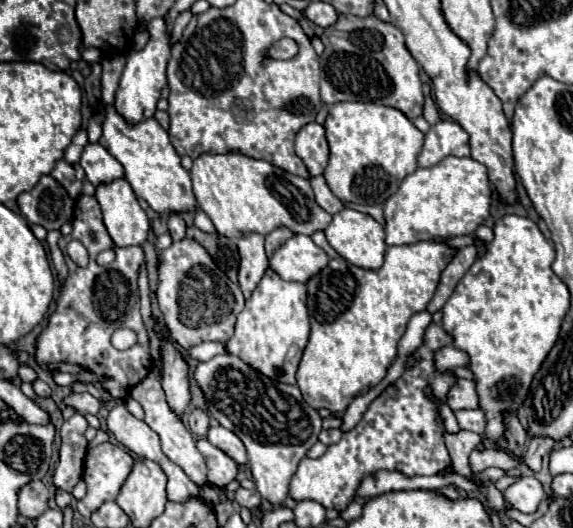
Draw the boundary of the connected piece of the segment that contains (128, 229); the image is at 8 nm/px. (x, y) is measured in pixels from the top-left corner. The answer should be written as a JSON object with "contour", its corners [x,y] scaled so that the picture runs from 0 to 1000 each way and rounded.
{"contour":[[[204,337],[166,352],[166,375],[180,402],[180,420],[201,466],[250,462],[260,447],[260,413],[243,390],[225,345]]]}

